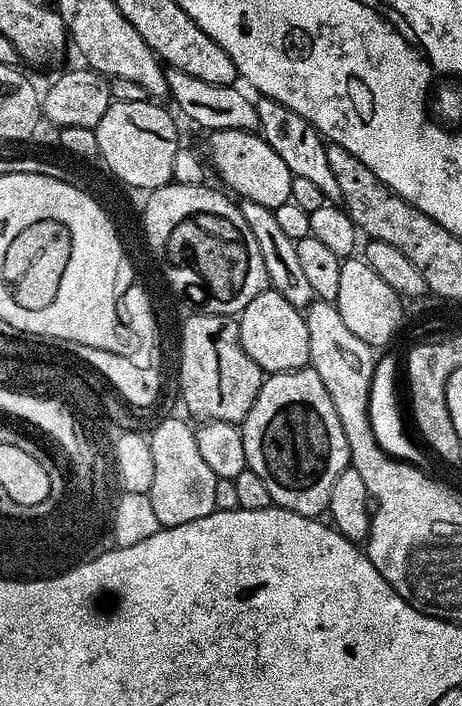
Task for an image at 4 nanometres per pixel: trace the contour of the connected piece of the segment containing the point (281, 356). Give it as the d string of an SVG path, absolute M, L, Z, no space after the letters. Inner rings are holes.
M271 286L250 298L248 305L238 313L238 323L242 350L246 350L265 374L309 367L310 334L306 330L304 312L290 306L290 302L286 302L286 298L282 298L282 294L275 292Z

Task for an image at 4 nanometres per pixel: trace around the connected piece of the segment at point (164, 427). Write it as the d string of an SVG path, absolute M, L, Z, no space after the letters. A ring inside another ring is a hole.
M168 416L148 436L150 454L154 454L154 482L147 494L161 528L196 524L198 518L206 518L216 511L214 486L218 478L198 451L193 425L184 420Z

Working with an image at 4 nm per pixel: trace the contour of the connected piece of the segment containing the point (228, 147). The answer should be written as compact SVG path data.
M218 130L208 132L206 138L208 138L207 159L214 172L216 167L217 174L224 179L223 187L229 193L237 192L232 194L240 200L258 202L258 206L270 209L291 201L292 171L286 166L286 162L282 162L282 158L278 158L278 154L274 154L274 150L264 141L263 136L246 130Z

